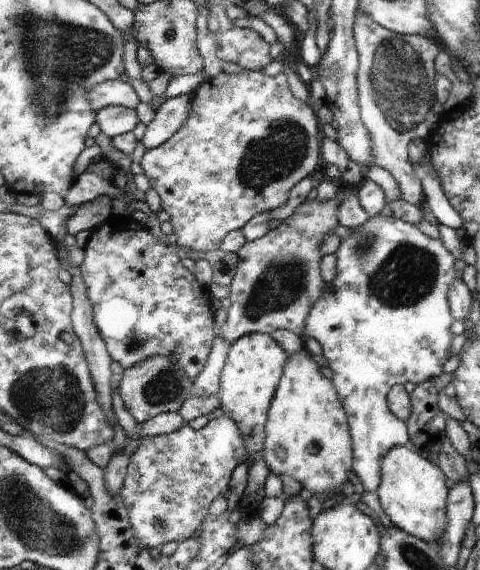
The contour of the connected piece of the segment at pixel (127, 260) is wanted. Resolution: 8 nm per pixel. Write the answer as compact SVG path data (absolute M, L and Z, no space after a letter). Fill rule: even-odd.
M111 215L95 227L84 247L85 258L80 268L97 329L112 361L119 362L123 367L131 368L151 356L169 356L177 361L191 381L195 381L207 366L212 345L219 335L211 309L210 291L181 265L179 255L173 253L171 247L159 243L143 227L135 229L133 220L131 216L119 219L115 215L113 219Z

